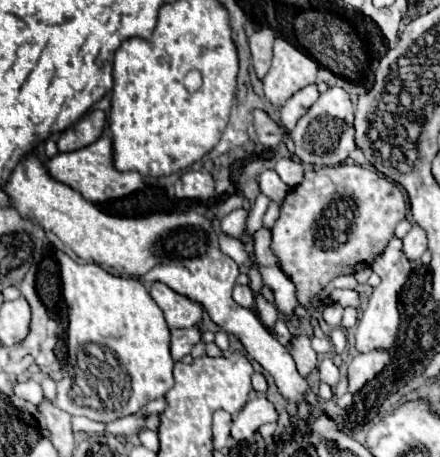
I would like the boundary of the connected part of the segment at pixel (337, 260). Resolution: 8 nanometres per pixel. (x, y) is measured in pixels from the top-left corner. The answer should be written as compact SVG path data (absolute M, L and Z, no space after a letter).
M340 163L334 167L310 169L304 173L300 185L296 185L284 199L280 217L272 229L272 251L278 255L282 271L296 285L300 305L310 307L310 299L338 277L340 267L352 267L352 271L368 267L394 237L396 225L406 217L406 195L404 189L378 173L356 163Z

